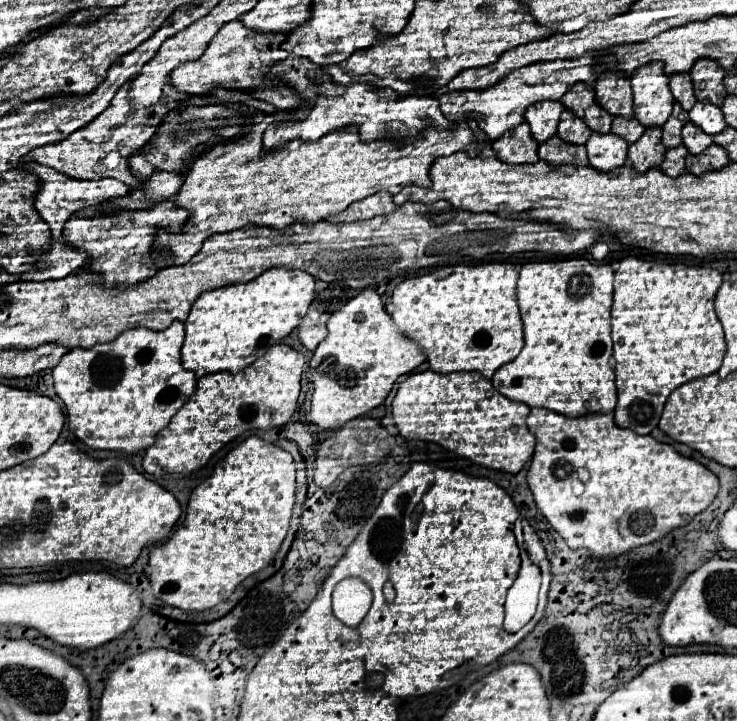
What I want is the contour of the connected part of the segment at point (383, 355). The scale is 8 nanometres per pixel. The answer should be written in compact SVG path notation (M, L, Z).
M362 290L354 296L348 304L336 310L328 320L328 336L318 344L314 356L310 360L310 374L312 374L312 408L310 420L320 428L342 428L346 422L368 414L372 408L380 406L388 392L392 390L398 376L416 370L426 360L426 354L410 342L404 334L394 330L390 314L384 310L384 302L376 290Z

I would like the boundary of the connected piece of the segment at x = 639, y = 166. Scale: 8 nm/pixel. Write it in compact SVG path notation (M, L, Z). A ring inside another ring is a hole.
M652 126L652 128L646 128L646 132L640 136L640 140L630 144L628 160L632 162L632 166L638 172L646 172L648 168L660 166L660 162L664 160L664 152L666 152L666 148L660 142L660 128Z

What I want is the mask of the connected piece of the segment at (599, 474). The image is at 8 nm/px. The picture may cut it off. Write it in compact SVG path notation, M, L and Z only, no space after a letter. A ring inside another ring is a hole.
M532 408L528 428L536 434L536 450L528 470L528 486L534 494L538 510L572 550L586 548L596 558L616 558L632 548L666 536L678 526L688 524L696 514L706 510L718 494L718 476L714 476L706 466L678 454L670 444L662 444L652 436L640 436L634 430L616 426L612 414L586 414L570 418L548 408ZM580 466L588 468L590 480L584 494L574 496L570 488L570 474Z

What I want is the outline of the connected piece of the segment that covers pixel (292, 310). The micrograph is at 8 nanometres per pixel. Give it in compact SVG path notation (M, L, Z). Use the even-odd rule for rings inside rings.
M270 268L256 276L250 282L234 284L226 288L218 288L212 292L204 292L192 304L190 316L184 322L186 338L182 346L182 366L202 378L212 372L240 372L254 360L258 360L266 350L278 344L284 336L288 336L300 322L300 318L308 312L314 300L314 276L302 270L288 270L288 268Z

